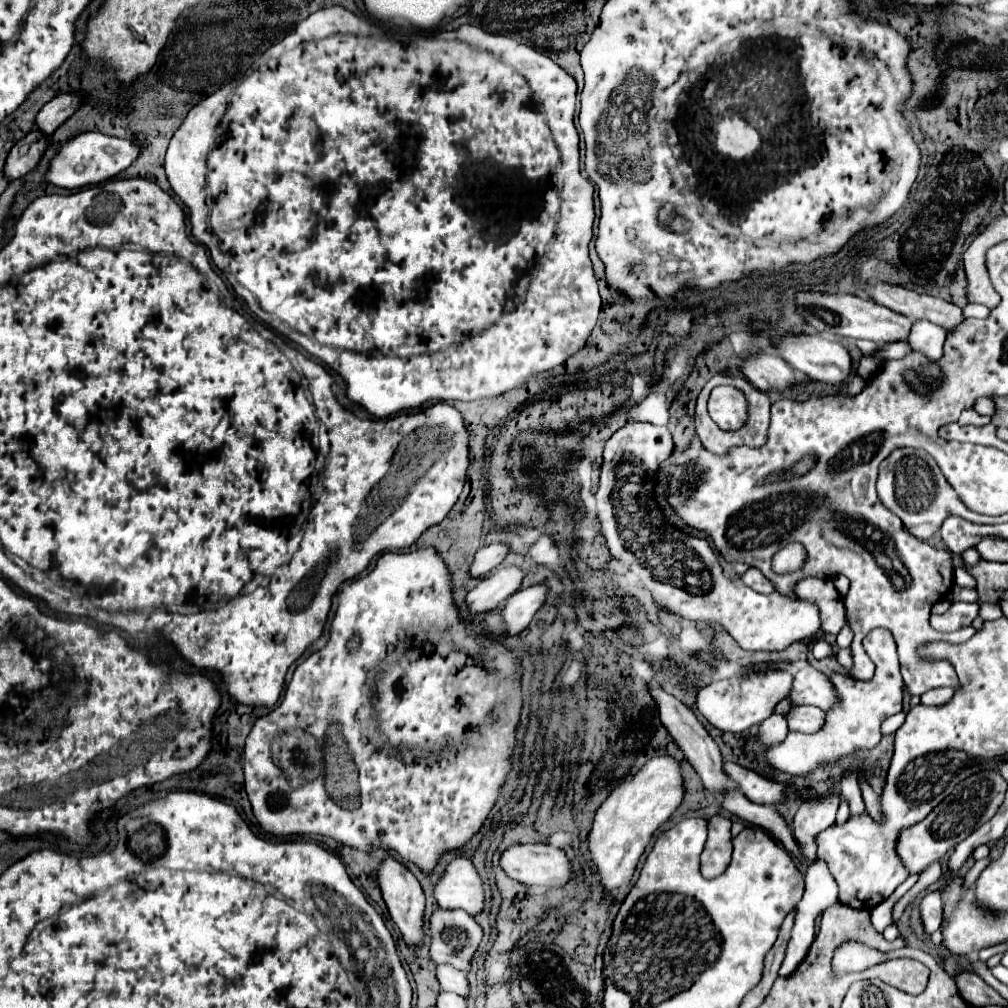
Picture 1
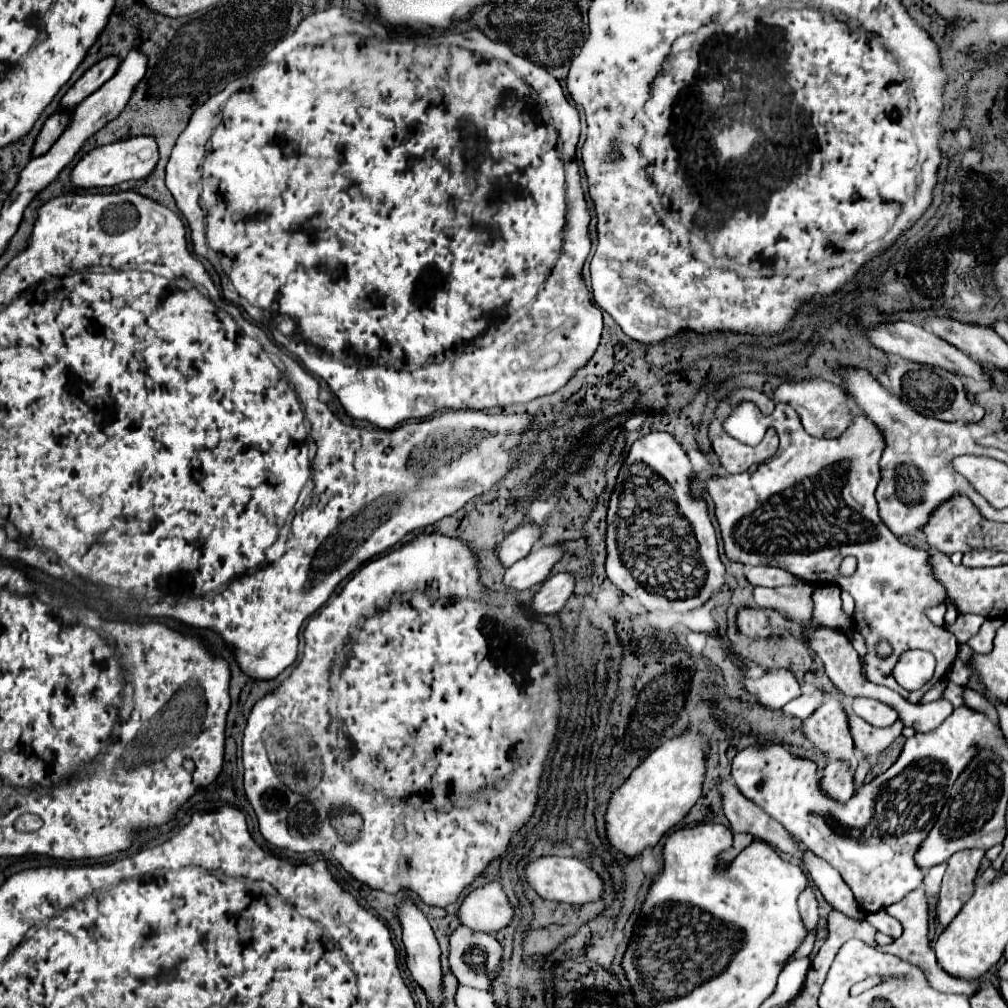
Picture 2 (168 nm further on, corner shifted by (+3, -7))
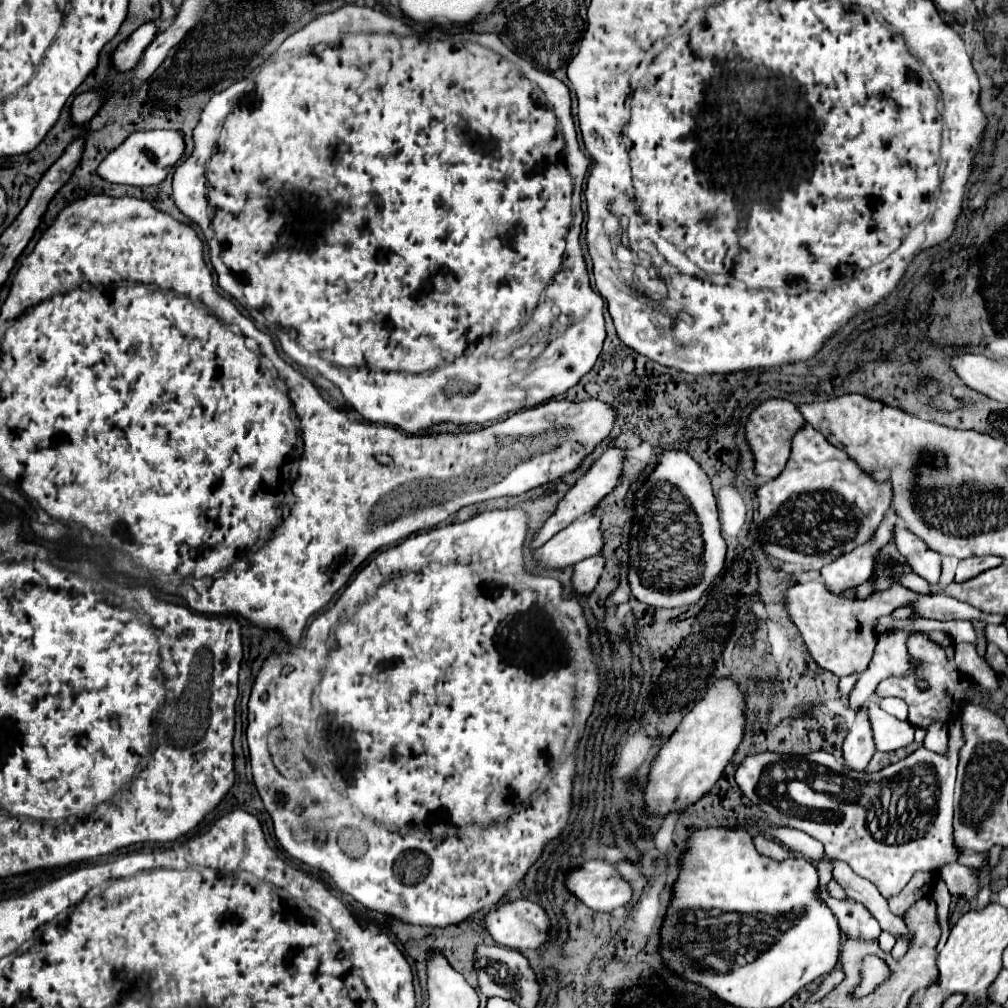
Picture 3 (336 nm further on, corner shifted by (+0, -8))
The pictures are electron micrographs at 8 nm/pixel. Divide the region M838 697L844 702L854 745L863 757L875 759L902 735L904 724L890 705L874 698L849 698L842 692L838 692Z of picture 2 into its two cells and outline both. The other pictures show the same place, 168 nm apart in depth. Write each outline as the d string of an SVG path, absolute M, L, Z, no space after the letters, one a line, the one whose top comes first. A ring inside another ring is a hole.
M838 692L840 701L844 702L844 710L847 714L848 725L854 745L859 749L859 753L863 753L863 757L867 759L875 759L882 751L885 751L897 737L902 735L904 724L898 718L892 725L887 727L873 727L856 715L852 709L852 698L845 696L844 693Z
M854 697L852 698L852 709L856 715L862 717L873 727L887 727L898 719L896 709L874 698Z

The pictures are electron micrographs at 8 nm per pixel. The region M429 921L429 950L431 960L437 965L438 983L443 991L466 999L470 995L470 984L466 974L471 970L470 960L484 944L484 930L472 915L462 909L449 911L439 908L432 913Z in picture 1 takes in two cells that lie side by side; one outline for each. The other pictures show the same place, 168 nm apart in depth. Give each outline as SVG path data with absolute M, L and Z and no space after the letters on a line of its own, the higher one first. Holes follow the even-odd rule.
M439 908L432 913L429 921L431 960L436 965L449 965L452 966L452 969L470 972L470 960L484 944L485 934L482 926L476 922L472 915L462 909L449 911Z
M437 965L437 978L441 989L465 999L470 995L470 984L466 974L464 971L452 969L449 965Z

